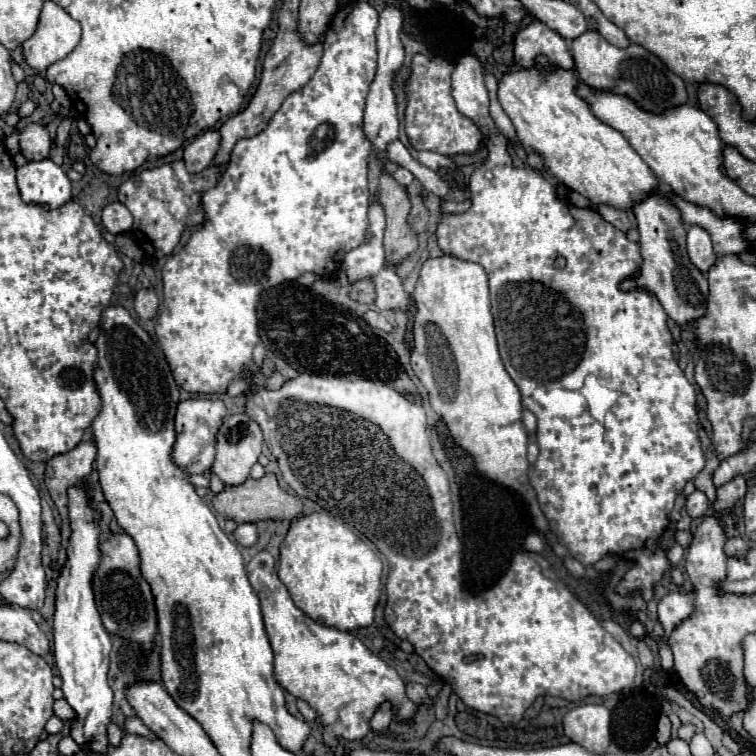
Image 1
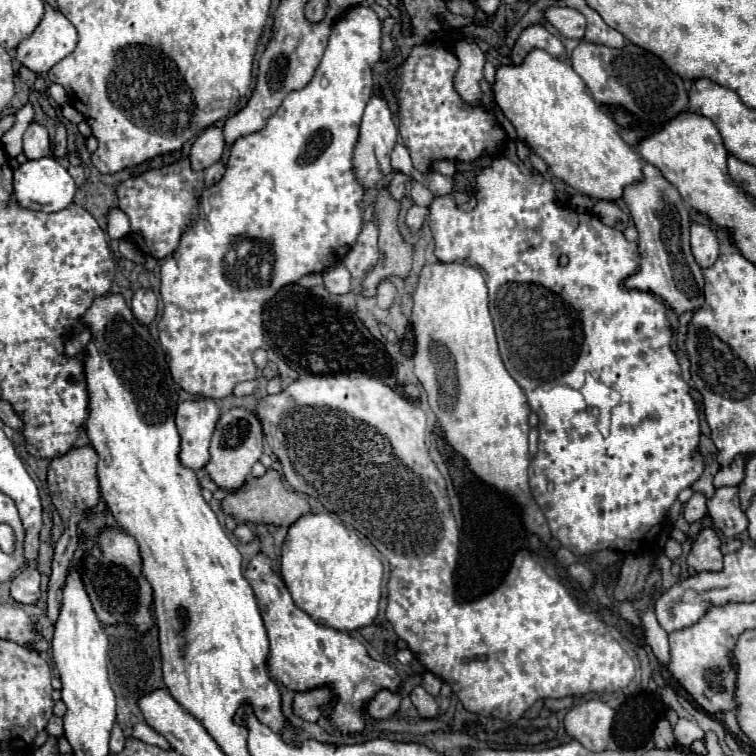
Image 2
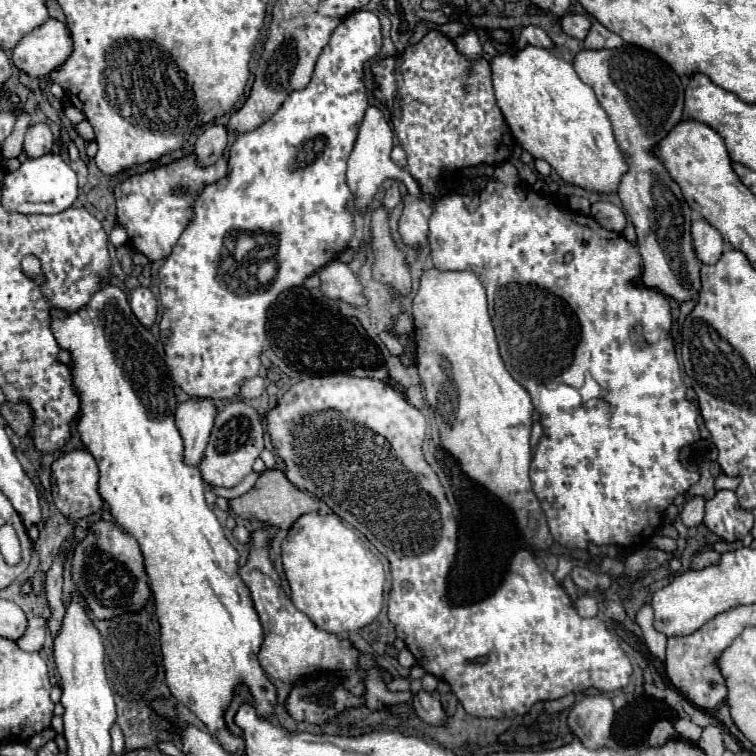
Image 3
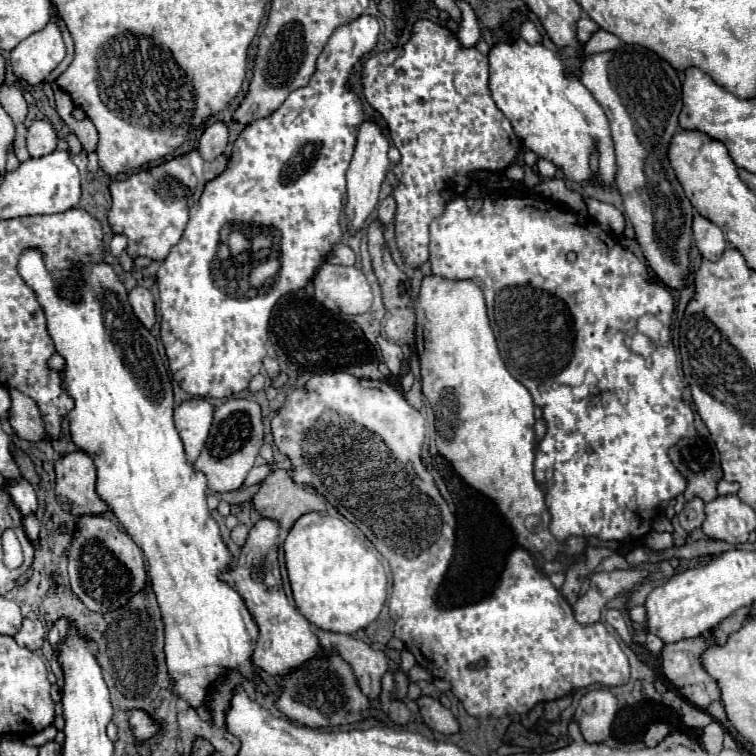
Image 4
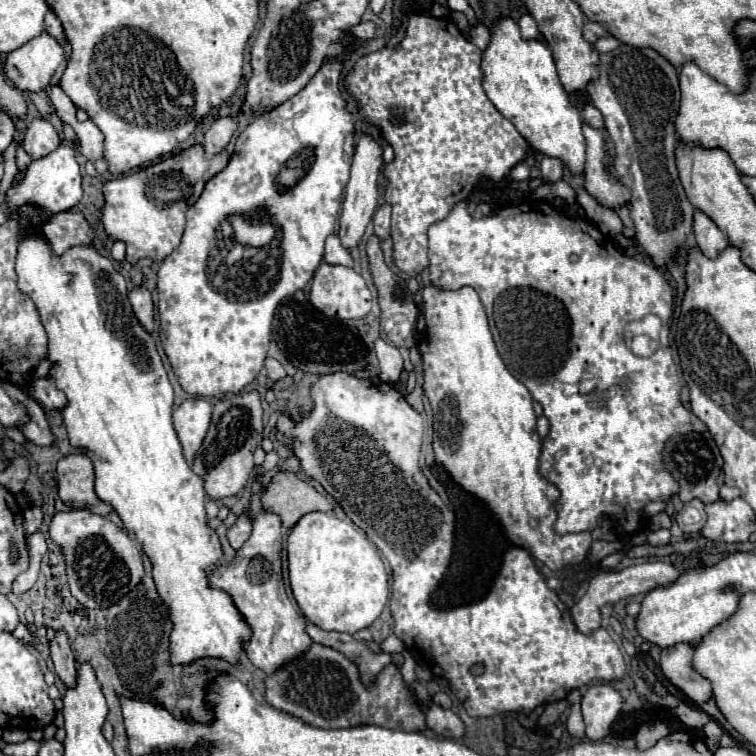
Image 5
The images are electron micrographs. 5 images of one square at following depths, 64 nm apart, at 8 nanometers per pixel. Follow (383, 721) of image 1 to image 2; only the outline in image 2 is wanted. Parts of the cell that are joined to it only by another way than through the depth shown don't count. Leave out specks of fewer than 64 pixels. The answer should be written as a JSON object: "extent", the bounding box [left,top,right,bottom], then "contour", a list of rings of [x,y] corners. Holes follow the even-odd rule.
{"extent":[368,690,402,718],"contour":[[[380,690],[376,692],[376,696],[368,702],[368,714],[372,718],[388,718],[392,716],[398,706],[402,702],[402,694],[400,692],[392,692],[392,690]]]}

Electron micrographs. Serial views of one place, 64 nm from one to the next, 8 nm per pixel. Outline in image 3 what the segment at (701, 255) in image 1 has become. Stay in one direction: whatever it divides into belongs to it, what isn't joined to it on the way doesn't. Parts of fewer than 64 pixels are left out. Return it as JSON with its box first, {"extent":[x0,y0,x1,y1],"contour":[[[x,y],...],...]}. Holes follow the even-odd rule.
{"extent":[692,218,724,264],"contour":[[[704,218],[696,220],[692,224],[692,240],[694,240],[696,254],[704,264],[718,262],[718,258],[722,256],[722,250],[724,250],[724,240],[712,224],[708,224]]]}

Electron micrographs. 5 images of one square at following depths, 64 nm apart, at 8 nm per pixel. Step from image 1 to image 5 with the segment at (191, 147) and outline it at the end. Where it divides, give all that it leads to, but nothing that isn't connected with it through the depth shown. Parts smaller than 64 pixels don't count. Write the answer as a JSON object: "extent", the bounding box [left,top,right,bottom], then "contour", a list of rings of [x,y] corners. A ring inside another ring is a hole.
{"extent":[202,116,238,156],"contour":[[[224,116],[224,118],[214,120],[212,126],[208,128],[208,132],[204,134],[204,142],[202,142],[206,156],[214,156],[220,150],[224,150],[236,128],[238,128],[238,120],[232,116]]]}

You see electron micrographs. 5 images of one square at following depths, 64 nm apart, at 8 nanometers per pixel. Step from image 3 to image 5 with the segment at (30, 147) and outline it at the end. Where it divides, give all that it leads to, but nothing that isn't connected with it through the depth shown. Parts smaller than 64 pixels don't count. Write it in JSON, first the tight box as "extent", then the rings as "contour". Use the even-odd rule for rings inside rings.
{"extent":[22,118,60,158],"contour":[[[36,118],[28,124],[22,148],[34,158],[44,158],[46,154],[50,154],[52,150],[56,150],[60,146],[60,138],[56,134],[56,130],[52,128],[52,124],[44,118]]]}

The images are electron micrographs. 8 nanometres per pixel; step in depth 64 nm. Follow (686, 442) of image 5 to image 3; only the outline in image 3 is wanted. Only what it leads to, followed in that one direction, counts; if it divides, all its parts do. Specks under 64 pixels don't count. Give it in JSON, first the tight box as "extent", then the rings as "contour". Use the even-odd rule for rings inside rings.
{"extent":[680,440,722,500],"contour":[[[698,440],[694,444],[688,444],[684,446],[684,450],[680,450],[680,462],[684,462],[686,468],[700,472],[700,480],[688,488],[686,496],[688,498],[702,496],[710,500],[716,494],[714,480],[722,474],[716,446],[710,440]]]}

